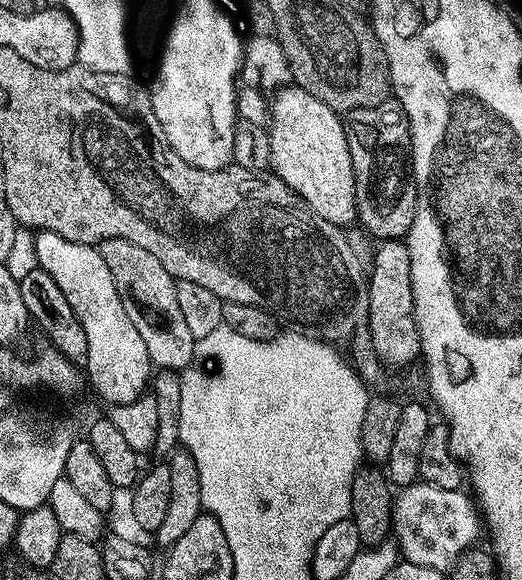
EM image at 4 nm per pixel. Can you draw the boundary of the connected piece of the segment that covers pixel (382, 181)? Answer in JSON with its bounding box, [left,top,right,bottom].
[342,98,415,241]

